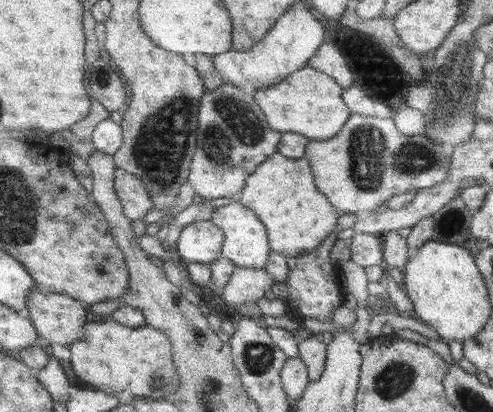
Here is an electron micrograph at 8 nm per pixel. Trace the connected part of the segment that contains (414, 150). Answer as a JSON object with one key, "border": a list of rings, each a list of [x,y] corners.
{"border":[[[351,113],[347,123],[332,138],[324,141],[309,140],[304,157],[310,164],[315,186],[328,199],[328,203],[335,207],[340,214],[359,215],[373,212],[394,196],[405,194],[410,190],[417,191],[418,188],[438,186],[444,180],[448,180],[453,150],[454,146],[434,142],[425,135],[406,136],[397,129],[395,122],[392,122],[390,118],[384,120],[384,118],[376,118],[376,116],[360,116],[358,113]]]}

